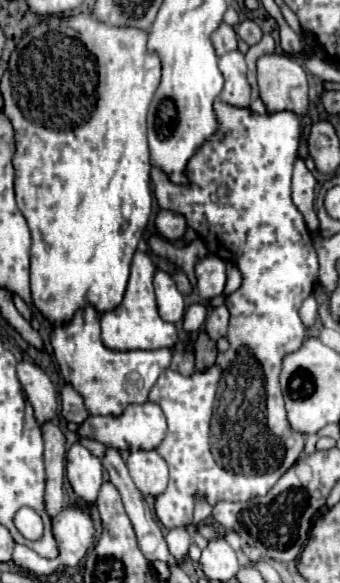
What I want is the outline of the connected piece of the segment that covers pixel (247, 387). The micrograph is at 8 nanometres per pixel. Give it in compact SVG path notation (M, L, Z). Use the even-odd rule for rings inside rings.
M216 100L214 108L220 130L190 160L190 184L176 186L168 180L168 176L164 176L164 172L156 168L152 172L160 208L184 214L188 226L204 238L210 254L220 256L226 262L234 262L244 276L242 286L224 302L230 312L230 348L224 354L218 354L216 360L216 366L224 370L220 374L218 386L198 388L198 374L186 378L180 372L164 370L150 390L148 400L156 402L168 420L168 434L156 448L170 470L168 488L156 498L156 516L166 528L192 524L194 494L198 492L204 494L208 504L216 504L220 500L244 502L256 496L264 496L304 450L304 434L296 432L288 424L278 382L284 356L296 352L306 338L306 328L298 316L298 308L308 296L312 296L318 284L318 258L310 232L300 212L292 204L290 190L292 166L300 144L300 118L292 112L276 112L270 116L256 114L250 108L236 108L224 104L222 100ZM194 380L196 390L192 398L192 390L182 390L182 384L188 388L194 386Z

